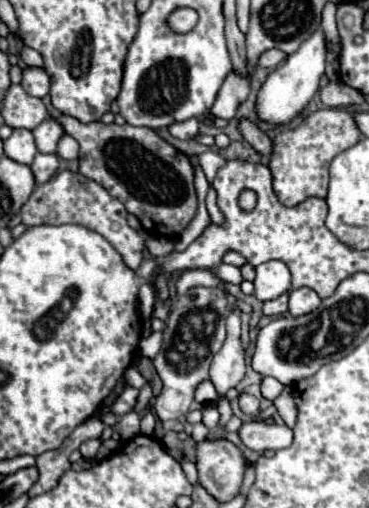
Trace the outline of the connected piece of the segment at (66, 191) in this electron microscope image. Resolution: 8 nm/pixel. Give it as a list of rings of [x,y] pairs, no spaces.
[[[58,172],[54,174],[48,182],[36,186],[36,190],[32,192],[32,196],[26,200],[26,204],[20,210],[22,216],[22,224],[24,226],[40,226],[40,224],[54,224],[54,226],[62,226],[62,224],[80,224],[86,226],[98,234],[102,234],[124,258],[126,266],[130,266],[132,270],[136,270],[142,262],[144,256],[144,242],[146,242],[146,232],[140,230],[132,230],[126,222],[126,208],[122,206],[122,202],[114,196],[110,196],[100,184],[96,184],[94,180],[78,174],[78,172]]]

